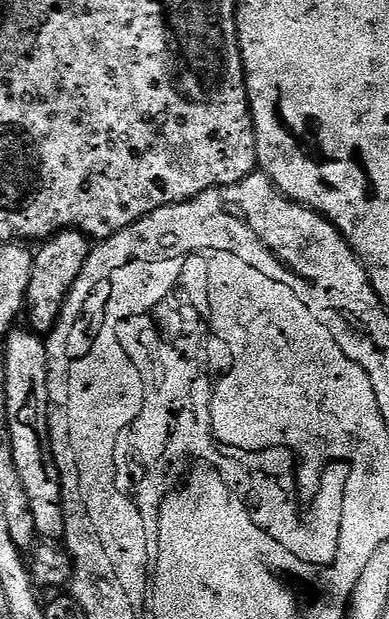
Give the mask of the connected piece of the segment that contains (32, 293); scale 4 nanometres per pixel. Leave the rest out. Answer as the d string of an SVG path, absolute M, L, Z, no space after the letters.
M61 231L60 234L45 242L40 252L38 250L35 252L36 268L30 279L27 302L30 311L32 307L31 330L37 333L45 333L44 331L48 333L59 324L64 314L64 305L68 302L68 295L85 274L88 246L90 246L88 236L80 231Z

